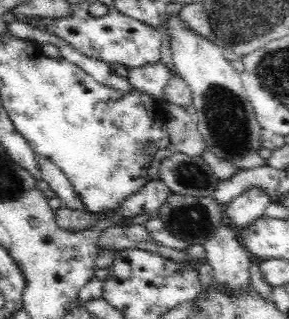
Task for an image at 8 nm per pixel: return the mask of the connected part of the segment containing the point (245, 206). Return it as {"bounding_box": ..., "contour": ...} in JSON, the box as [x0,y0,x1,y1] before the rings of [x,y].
{"bounding_box":[224,185,271,229],"contour":[[[253,185],[251,189],[235,196],[224,206],[224,217],[232,227],[237,229],[247,227],[251,221],[265,215],[265,209],[269,207],[271,202],[268,193],[262,187]]]}

